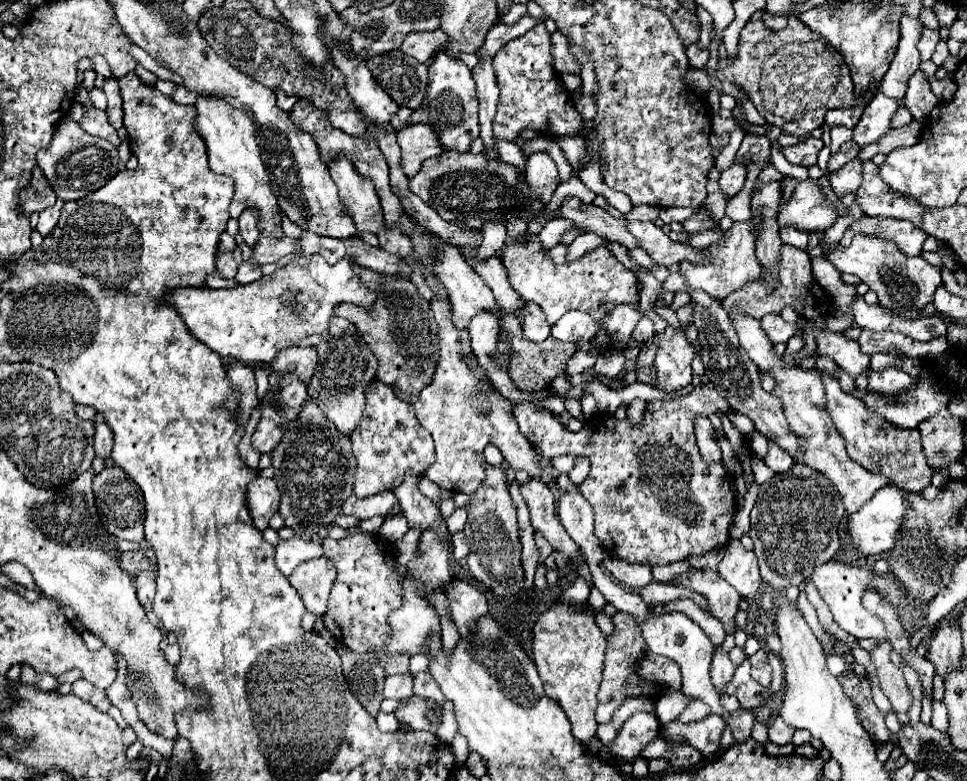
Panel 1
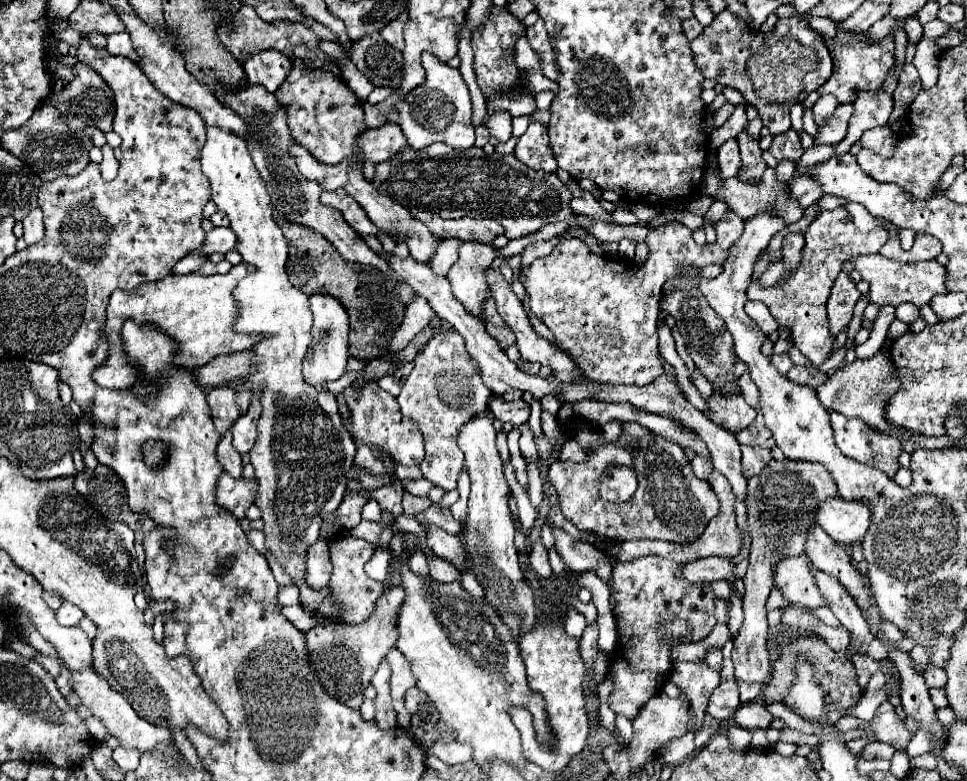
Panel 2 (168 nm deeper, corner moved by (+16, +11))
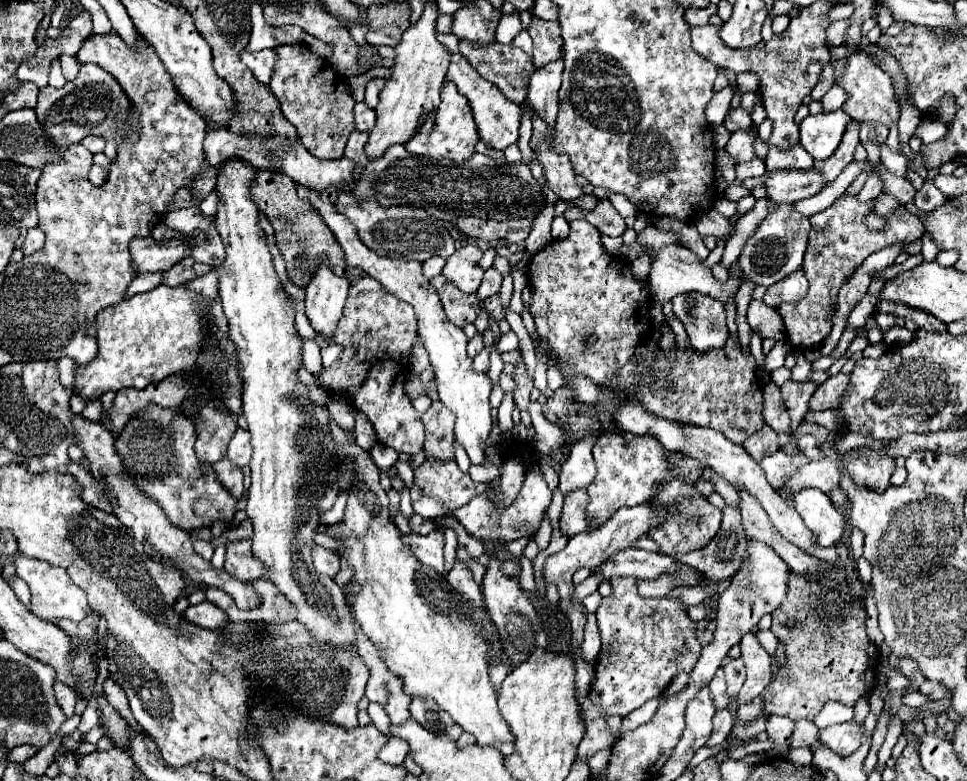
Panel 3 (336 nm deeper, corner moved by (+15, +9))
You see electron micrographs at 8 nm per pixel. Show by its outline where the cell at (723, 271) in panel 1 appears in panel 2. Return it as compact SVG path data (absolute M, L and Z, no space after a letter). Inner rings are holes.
M726 210L724 218L714 222L716 242L698 246L686 226L678 222L664 224L650 230L645 240L650 250L644 270L596 256L582 240L568 238L550 256L536 258L522 270L522 286L530 296L532 314L552 330L564 350L576 356L576 364L586 378L646 386L664 374L656 334L656 314L660 314L658 302L664 282L682 268L702 270L712 264L722 266L728 260L732 244L742 236L742 228L744 220L732 210Z

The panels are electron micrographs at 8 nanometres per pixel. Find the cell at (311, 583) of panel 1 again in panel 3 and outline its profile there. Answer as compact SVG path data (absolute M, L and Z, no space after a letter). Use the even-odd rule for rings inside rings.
M313 546L313 562L317 574L335 578L335 574L339 572L339 556L333 550L327 550L323 546Z

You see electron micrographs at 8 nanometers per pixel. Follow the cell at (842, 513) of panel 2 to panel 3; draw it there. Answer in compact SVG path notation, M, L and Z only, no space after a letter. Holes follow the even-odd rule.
M805 488L793 494L793 508L801 514L817 546L833 546L843 536L843 514L831 504L829 496L817 488Z

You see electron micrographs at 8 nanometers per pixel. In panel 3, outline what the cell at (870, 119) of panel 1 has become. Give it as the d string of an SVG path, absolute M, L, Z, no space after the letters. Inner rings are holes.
M843 110L807 116L801 122L801 146L813 156L813 160L827 160L835 154L845 134L849 114Z

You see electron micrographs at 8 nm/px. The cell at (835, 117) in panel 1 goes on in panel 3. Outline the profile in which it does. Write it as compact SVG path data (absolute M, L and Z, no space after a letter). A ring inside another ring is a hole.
M865 52L853 54L853 58L849 58L849 66L845 66L845 70L841 70L841 60L837 60L835 64L835 82L847 90L849 98L843 106L843 112L847 112L853 120L857 122L865 122L865 120L873 120L879 124L885 124L887 128L891 124L897 124L901 108L897 104L897 94L893 88L891 78L877 66L871 62L871 58Z

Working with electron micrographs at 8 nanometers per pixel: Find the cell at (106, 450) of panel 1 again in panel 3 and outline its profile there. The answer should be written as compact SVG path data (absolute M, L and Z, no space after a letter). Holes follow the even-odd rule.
M99 398L97 400L89 400L87 406L85 406L85 410L81 412L81 416L83 418L89 418L91 422L95 422L95 420L101 418L101 410L103 410L103 406L101 406L101 400Z

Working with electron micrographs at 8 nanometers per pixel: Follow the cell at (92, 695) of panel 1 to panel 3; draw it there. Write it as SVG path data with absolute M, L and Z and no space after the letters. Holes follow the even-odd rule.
M55 682L55 684L53 684L53 690L55 690L55 698L57 698L57 702L59 702L63 714L65 714L67 718L71 718L79 696L73 692L73 688L65 686L63 682Z

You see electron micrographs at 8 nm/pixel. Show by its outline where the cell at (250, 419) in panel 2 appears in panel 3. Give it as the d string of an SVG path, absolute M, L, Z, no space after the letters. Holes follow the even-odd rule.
M237 430L231 444L229 444L229 452L227 452L227 458L243 468L243 466L249 466L251 462L251 456L253 456L253 448L251 448L251 434L247 430Z

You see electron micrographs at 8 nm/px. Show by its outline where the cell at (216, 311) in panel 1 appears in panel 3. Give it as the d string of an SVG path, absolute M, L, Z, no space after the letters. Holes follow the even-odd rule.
M157 286L149 292L135 294L129 300L123 300L115 306L109 306L97 314L97 356L87 366L75 366L75 388L73 394L79 394L85 400L95 400L101 394L121 388L145 388L163 378L187 372L205 340L205 320L203 310L209 312L211 302L205 304L199 300L199 294L187 290L185 286Z

